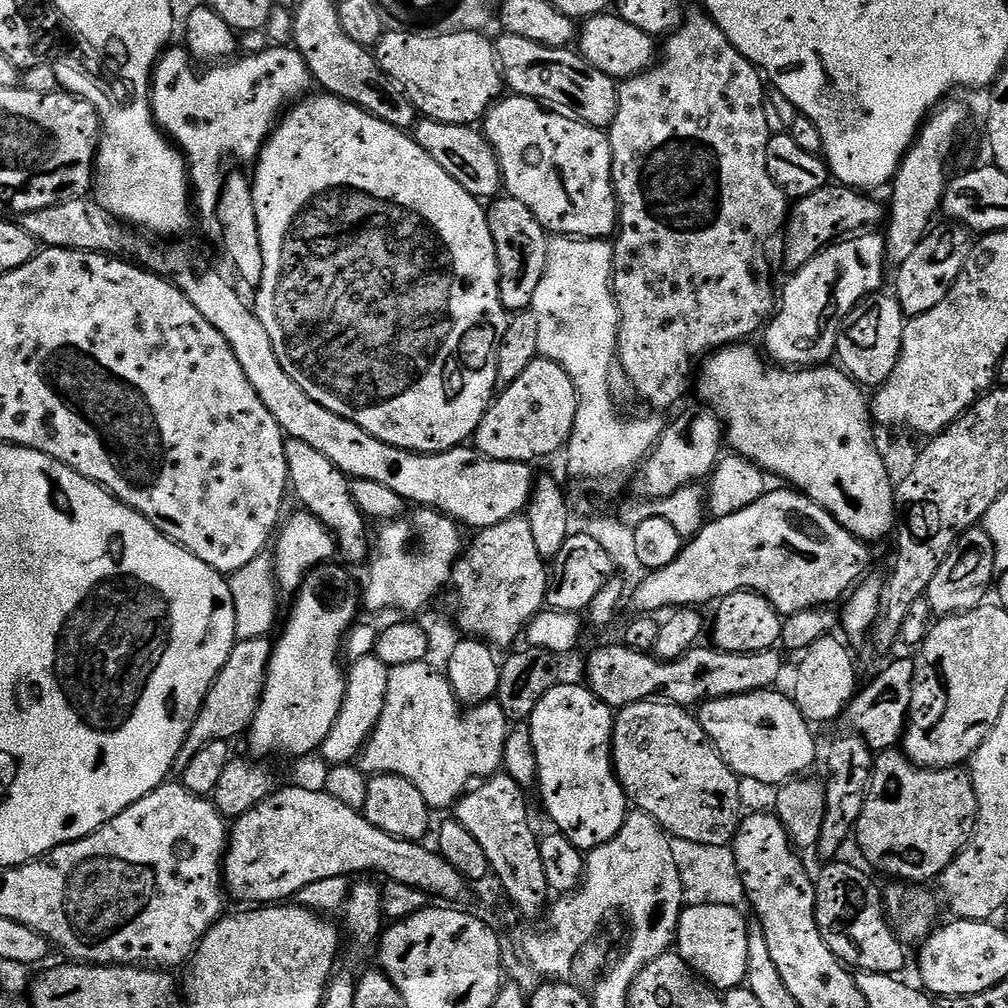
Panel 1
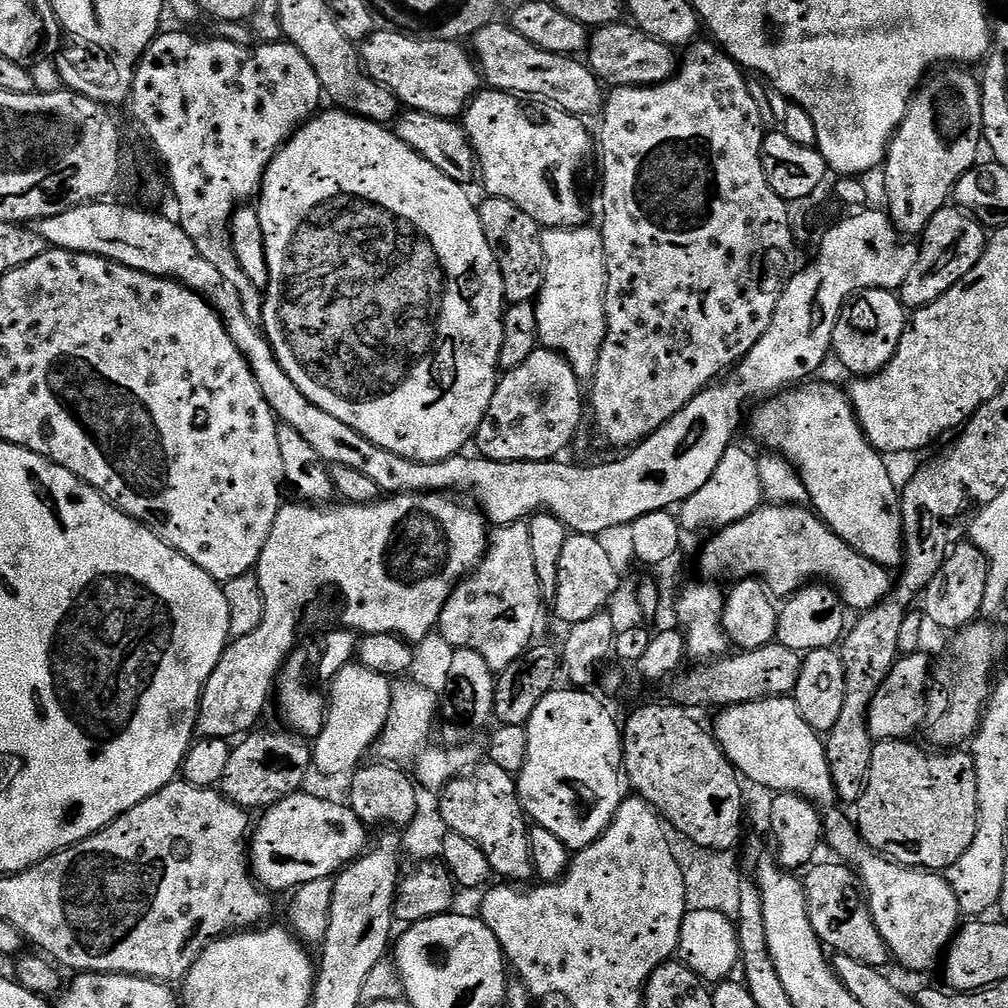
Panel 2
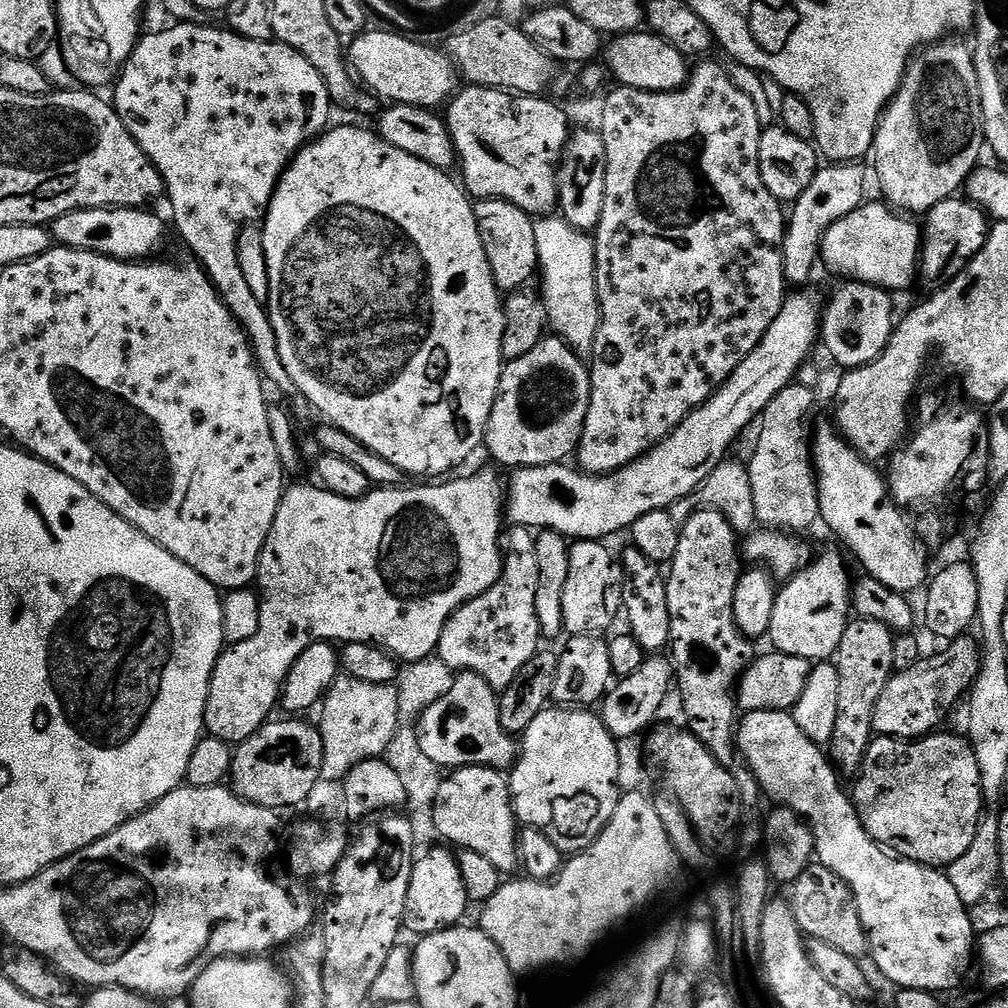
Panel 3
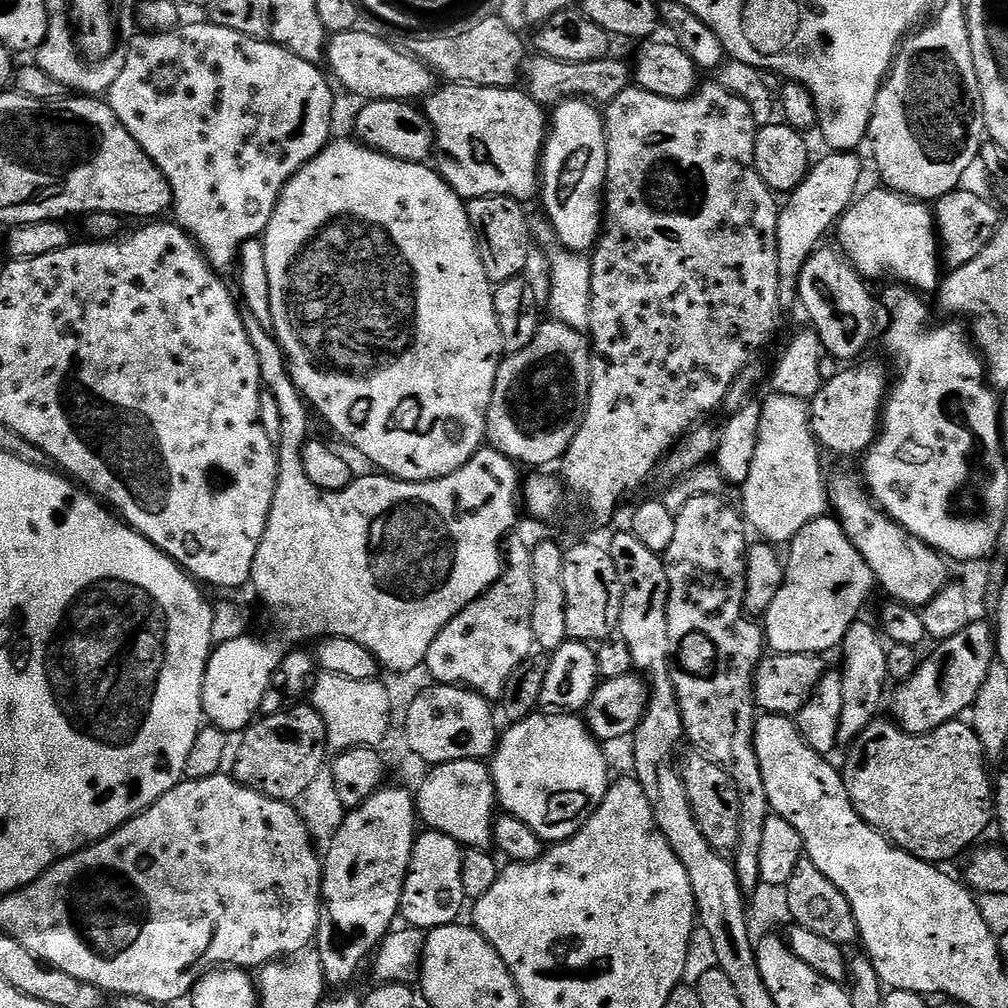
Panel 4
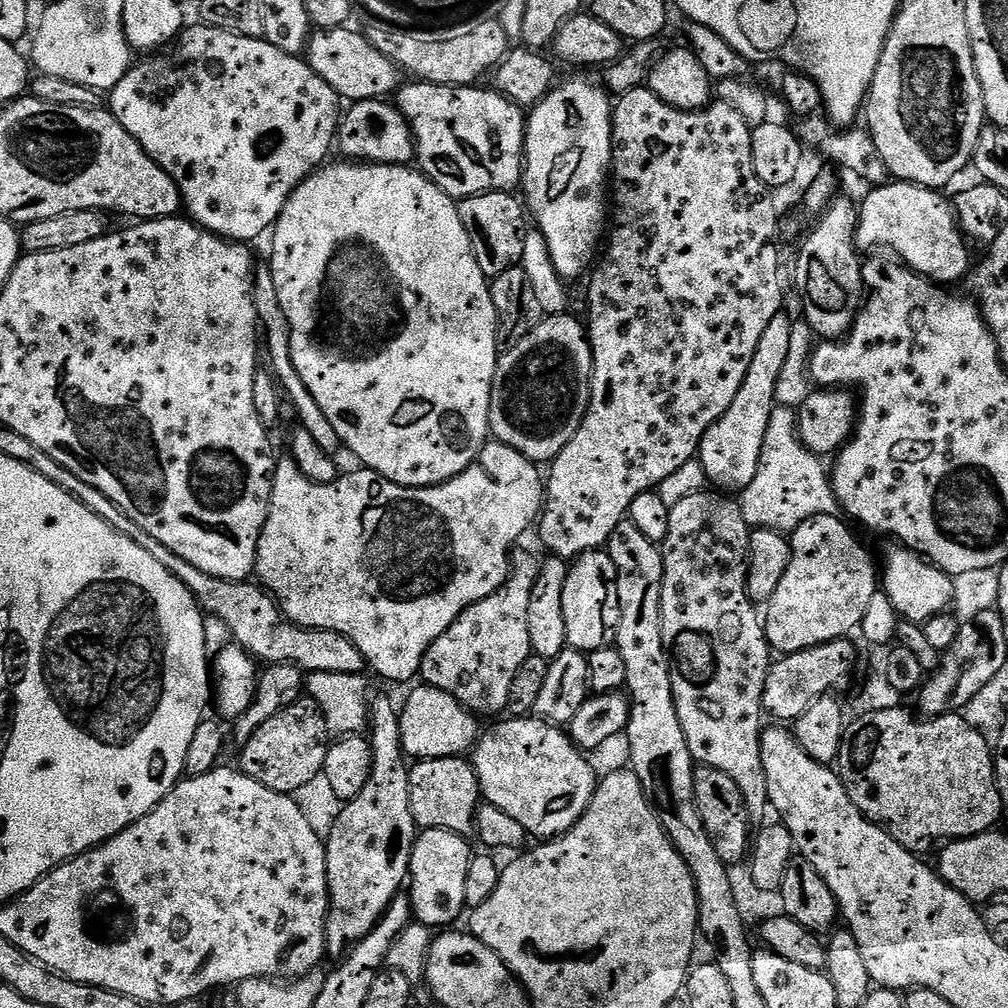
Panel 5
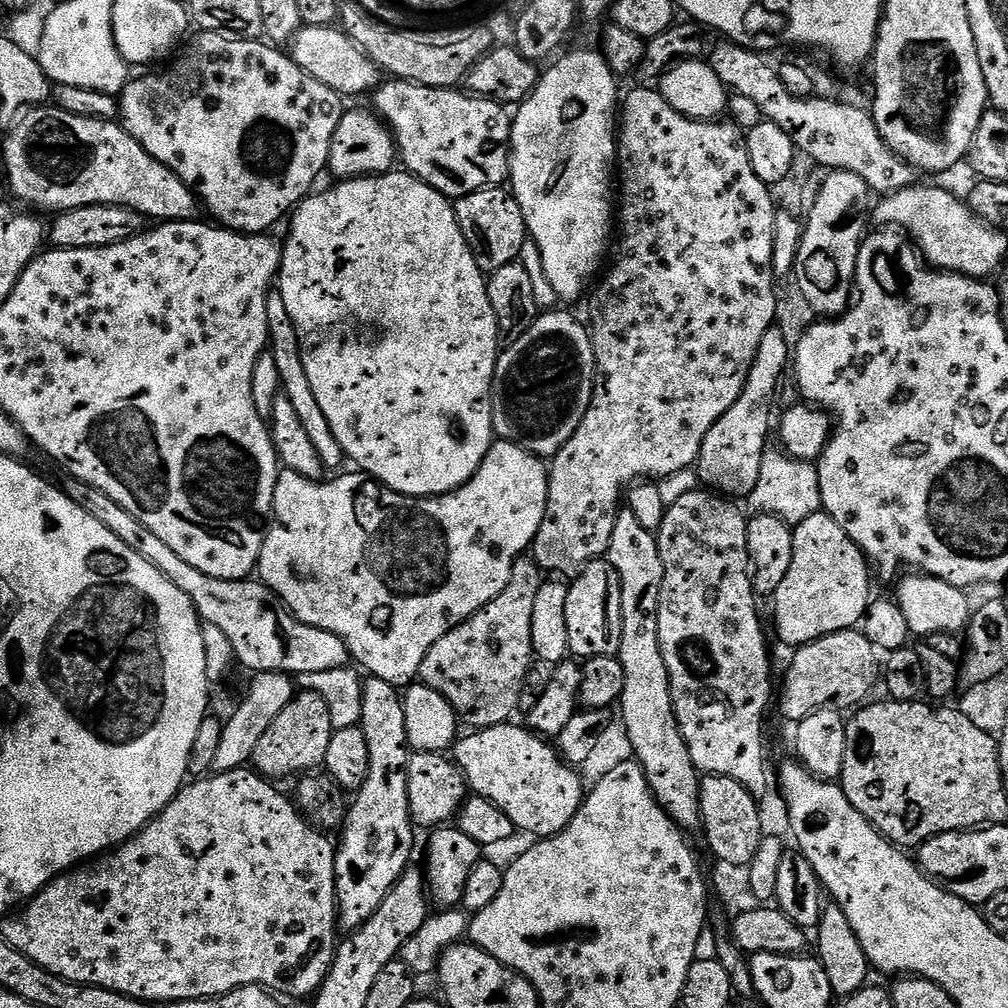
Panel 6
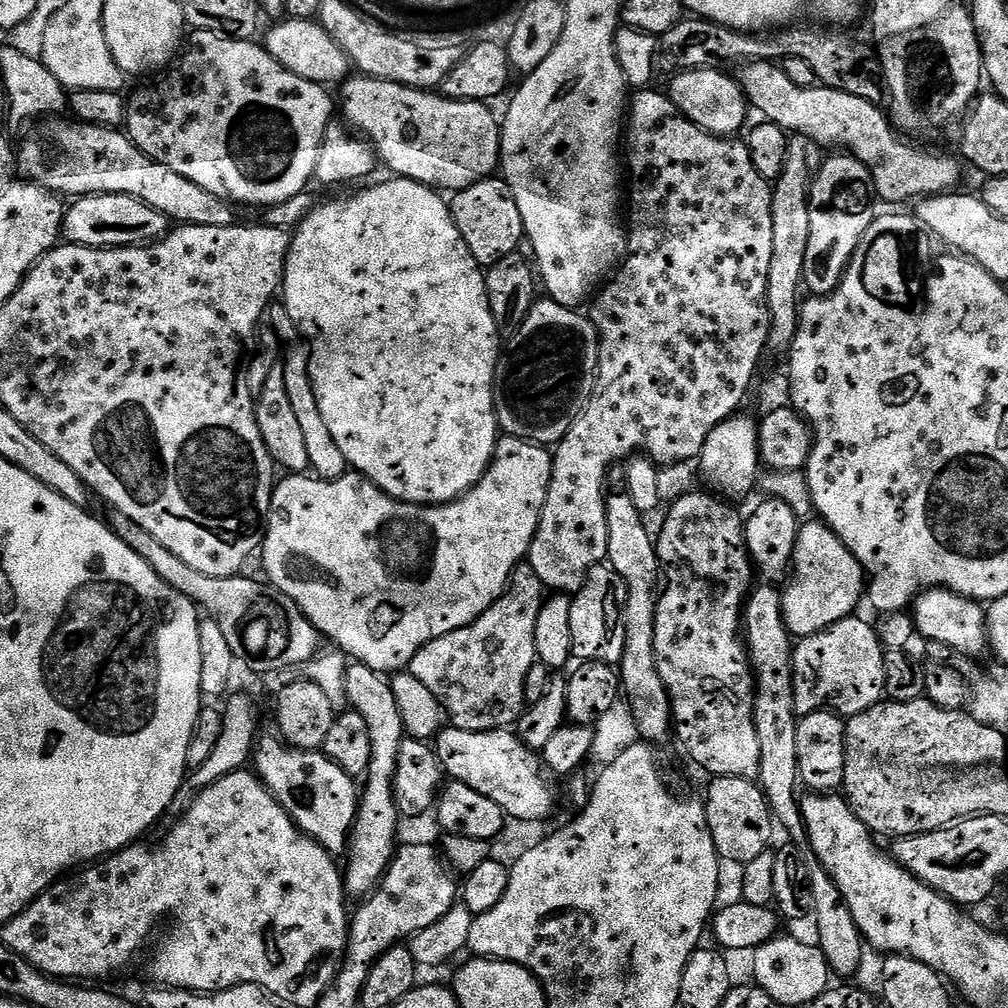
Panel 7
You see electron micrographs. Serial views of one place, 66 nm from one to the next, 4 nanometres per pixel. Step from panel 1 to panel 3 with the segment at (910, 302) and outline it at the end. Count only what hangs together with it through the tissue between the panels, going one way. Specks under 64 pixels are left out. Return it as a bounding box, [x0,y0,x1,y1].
[918,198,990,290]

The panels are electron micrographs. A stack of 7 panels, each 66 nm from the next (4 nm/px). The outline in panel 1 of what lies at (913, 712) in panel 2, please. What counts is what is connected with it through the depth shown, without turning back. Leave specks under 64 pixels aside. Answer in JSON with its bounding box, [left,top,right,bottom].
[846,660,915,754]

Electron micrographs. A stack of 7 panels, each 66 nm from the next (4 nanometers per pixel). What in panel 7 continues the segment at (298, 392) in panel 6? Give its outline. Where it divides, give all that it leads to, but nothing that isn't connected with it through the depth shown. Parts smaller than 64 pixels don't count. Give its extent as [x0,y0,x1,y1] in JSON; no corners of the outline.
[270,302,350,480]

